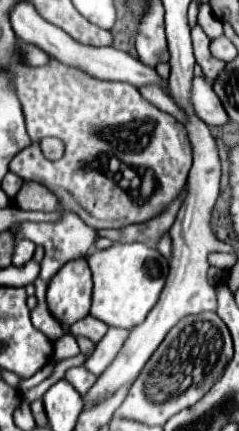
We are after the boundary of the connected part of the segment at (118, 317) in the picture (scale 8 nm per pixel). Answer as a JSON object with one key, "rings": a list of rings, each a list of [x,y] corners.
{"rings":[[[114,243],[104,251],[94,251],[86,259],[92,271],[92,305],[90,315],[108,327],[132,329],[140,325],[156,305],[168,275],[168,259],[144,243]]]}

